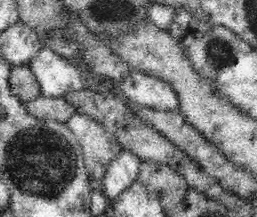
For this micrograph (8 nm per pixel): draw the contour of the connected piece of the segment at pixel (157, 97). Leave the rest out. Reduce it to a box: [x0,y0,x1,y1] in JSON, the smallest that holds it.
[115,71,178,112]

